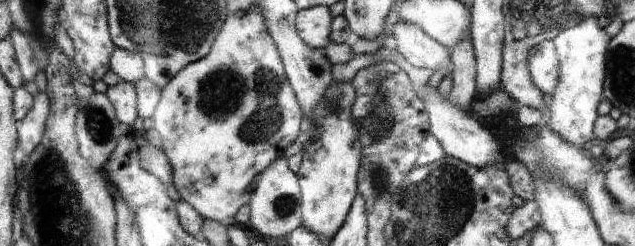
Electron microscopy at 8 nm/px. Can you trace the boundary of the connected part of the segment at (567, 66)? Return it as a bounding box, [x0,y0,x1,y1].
[544,16,610,149]

